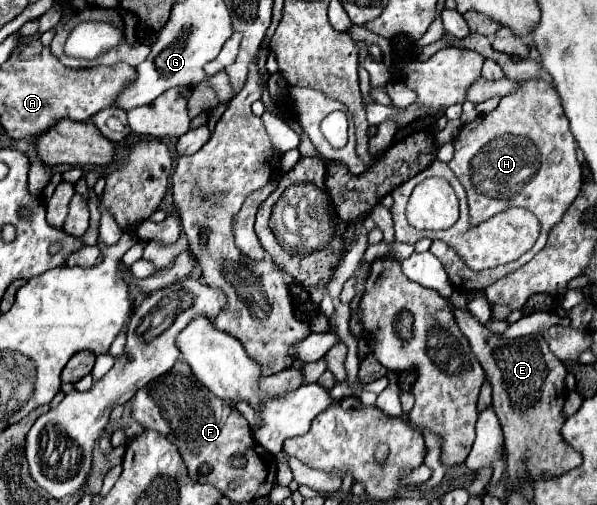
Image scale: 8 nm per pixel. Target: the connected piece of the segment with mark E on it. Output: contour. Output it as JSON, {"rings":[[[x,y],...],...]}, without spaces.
{"rings":[[[453,308],[453,314],[493,388],[493,410],[499,416],[505,434],[505,448],[509,452],[509,480],[515,482],[521,474],[527,474],[527,482],[531,484],[543,474],[563,474],[577,468],[581,464],[581,454],[559,434],[559,426],[563,424],[561,408],[567,398],[567,368],[551,354],[547,340],[539,334],[515,340],[499,338],[481,326],[469,312]]]}

